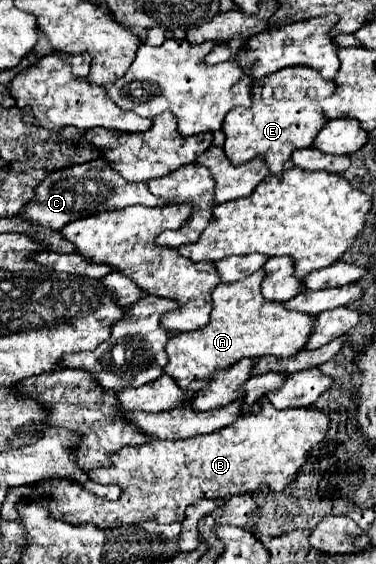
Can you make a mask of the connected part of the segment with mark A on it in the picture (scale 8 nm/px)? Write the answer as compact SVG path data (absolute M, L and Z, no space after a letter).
M261 269L261 271L255 271L253 275L249 275L241 281L217 285L215 291L213 291L213 309L211 309L209 323L201 329L187 331L187 333L177 333L177 335L169 337L167 347L165 347L169 363L163 367L163 373L173 377L185 393L201 391L201 387L205 387L205 383L209 383L209 379L213 377L213 373L217 369L227 369L227 367L231 367L233 363L237 363L245 357L247 359L257 359L257 357L265 357L269 353L273 357L287 359L289 355L295 355L297 351L301 351L303 345L307 343L307 337L313 329L313 317L305 315L305 313L299 313L299 311L289 311L281 303L265 301L261 297L263 275L265 275L265 271Z

